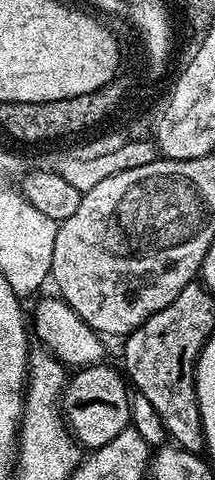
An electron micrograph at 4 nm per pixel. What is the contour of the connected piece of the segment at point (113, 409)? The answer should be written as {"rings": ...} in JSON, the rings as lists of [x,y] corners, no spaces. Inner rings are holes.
{"rings":[[[96,364],[85,366],[74,371],[75,374],[66,379],[61,395],[61,413],[68,430],[75,435],[75,441],[88,451],[109,444],[113,436],[131,425],[131,394],[129,382],[118,369]]]}

